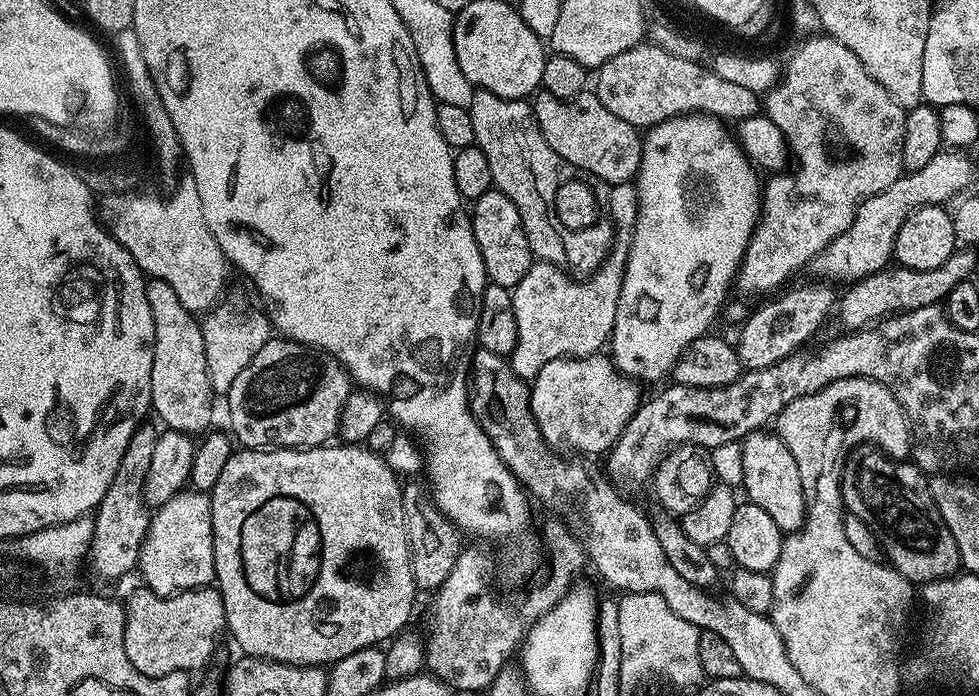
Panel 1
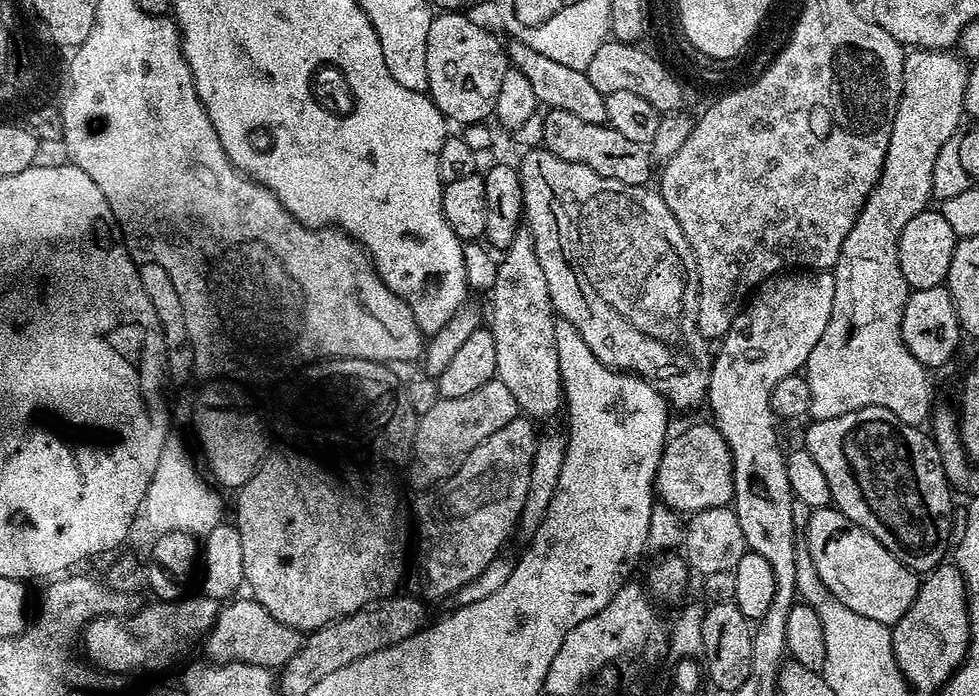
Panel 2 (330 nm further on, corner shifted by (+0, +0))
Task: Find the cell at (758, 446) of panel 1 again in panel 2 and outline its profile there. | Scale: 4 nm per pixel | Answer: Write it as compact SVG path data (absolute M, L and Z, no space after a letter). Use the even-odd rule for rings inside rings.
M834 506L818 508L807 513L808 525L803 525L802 538L808 543L810 558L814 558L814 576L825 584L842 606L850 606L854 614L874 618L874 622L893 625L910 610L920 589L921 577L907 568L874 534L866 534L862 526L850 522Z

